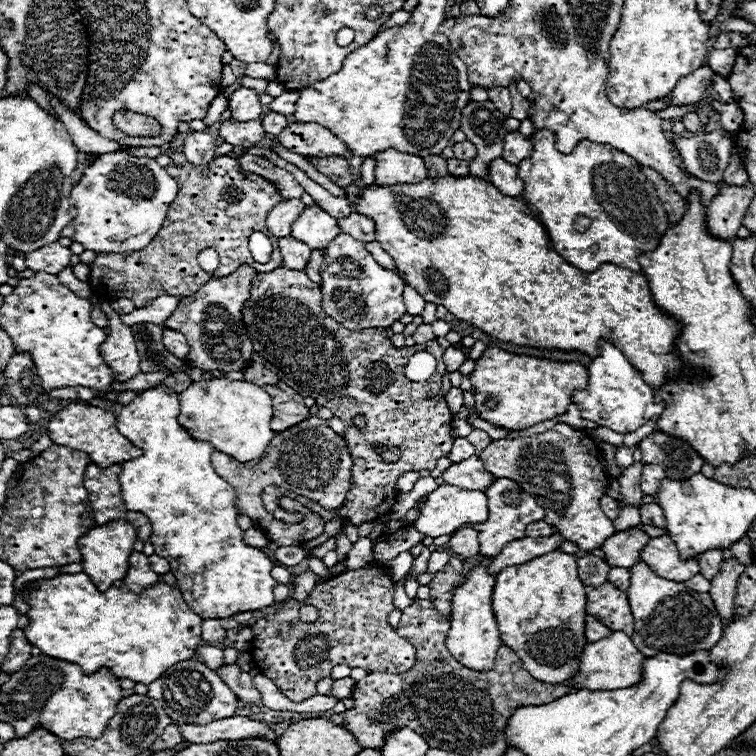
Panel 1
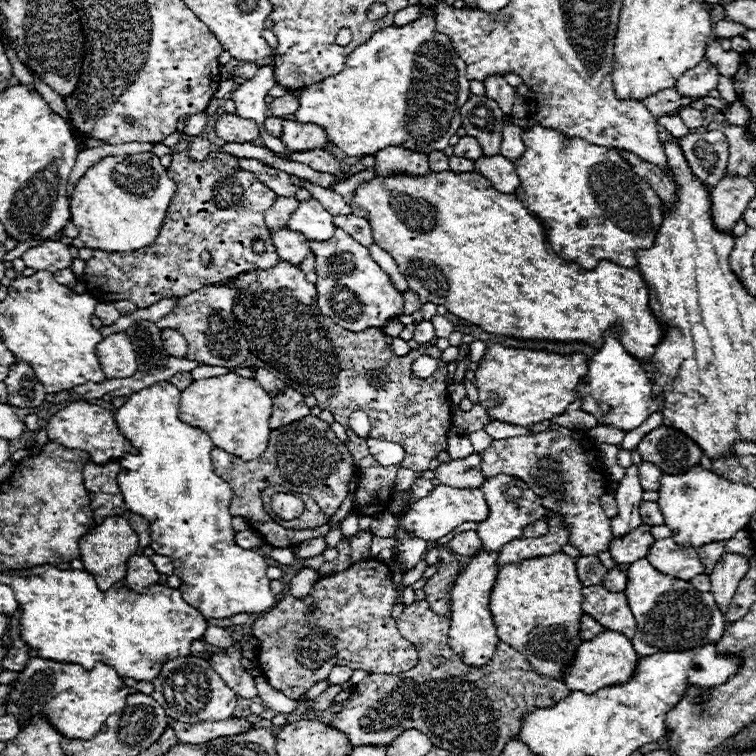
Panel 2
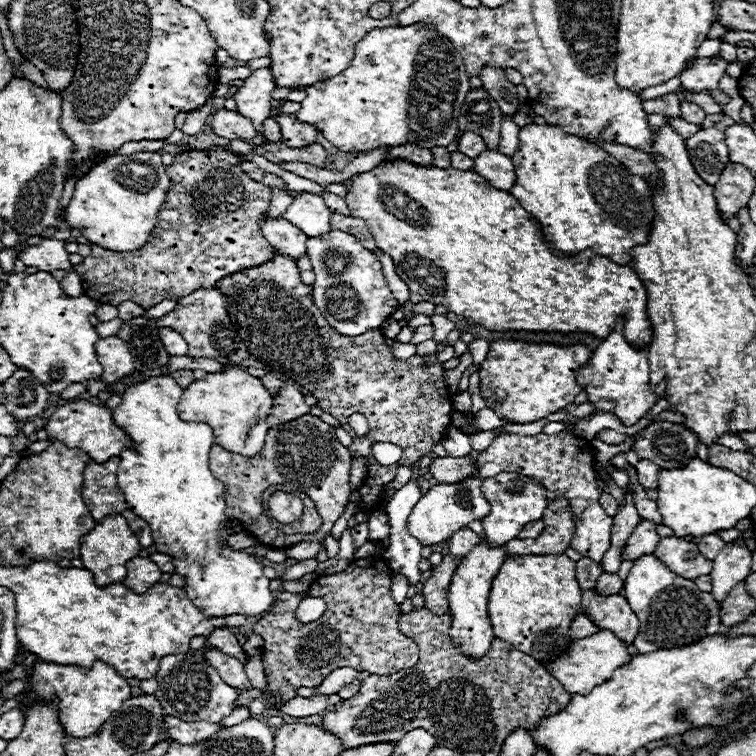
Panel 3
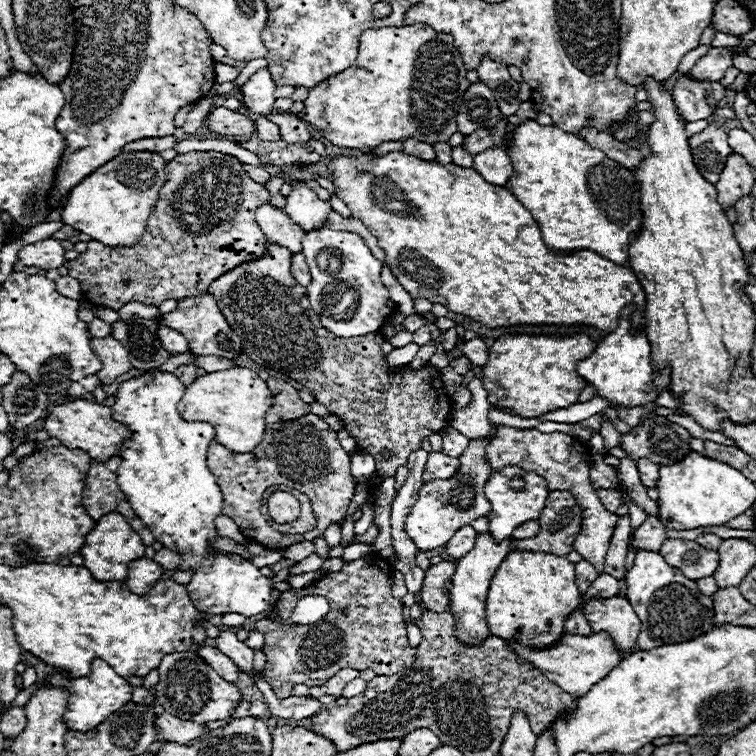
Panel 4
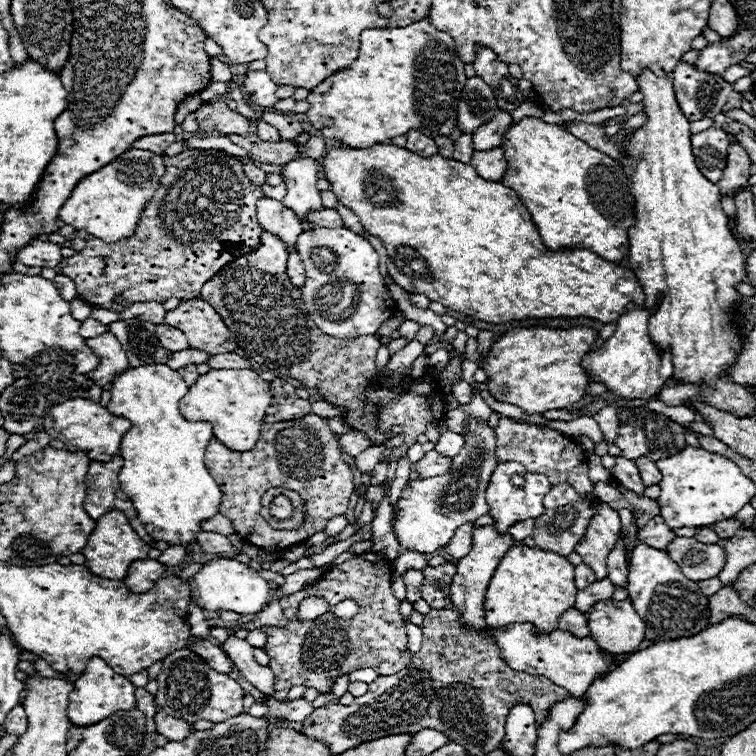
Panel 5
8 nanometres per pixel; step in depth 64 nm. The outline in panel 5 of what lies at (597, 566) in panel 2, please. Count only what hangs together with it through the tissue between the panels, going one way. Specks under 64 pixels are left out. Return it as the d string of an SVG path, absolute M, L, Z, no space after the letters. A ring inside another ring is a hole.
M578 564L578 566L576 566L576 570L574 570L574 582L576 582L578 590L584 590L584 588L590 586L590 582L594 582L594 580L596 580L596 576L594 576L594 572L590 570L590 566L586 566L586 564Z

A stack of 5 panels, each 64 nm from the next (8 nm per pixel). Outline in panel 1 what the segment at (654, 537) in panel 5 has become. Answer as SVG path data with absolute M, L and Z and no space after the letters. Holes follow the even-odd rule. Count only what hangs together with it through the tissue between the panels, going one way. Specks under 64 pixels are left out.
M640 530L616 532L600 546L610 566L634 566L638 564L638 550L646 544L646 534Z

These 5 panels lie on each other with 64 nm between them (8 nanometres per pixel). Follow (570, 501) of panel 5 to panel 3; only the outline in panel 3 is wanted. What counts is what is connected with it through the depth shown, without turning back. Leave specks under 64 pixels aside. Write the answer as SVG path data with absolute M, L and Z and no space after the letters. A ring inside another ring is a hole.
M558 498L556 502L548 504L546 514L542 516L542 522L546 524L546 530L538 538L526 538L526 542L522 542L522 540L508 542L504 546L506 558L514 558L514 556L538 556L538 554L562 554L570 546L570 540L574 536L574 520L572 520L570 510L566 510L566 498Z

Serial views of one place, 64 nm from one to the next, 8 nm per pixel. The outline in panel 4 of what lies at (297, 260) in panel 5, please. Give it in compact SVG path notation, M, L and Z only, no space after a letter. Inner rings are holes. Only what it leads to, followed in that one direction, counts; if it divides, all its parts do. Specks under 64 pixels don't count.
M294 254L292 256L292 274L298 280L298 284L308 286L310 284L310 272L308 272L308 264L304 260L302 254Z

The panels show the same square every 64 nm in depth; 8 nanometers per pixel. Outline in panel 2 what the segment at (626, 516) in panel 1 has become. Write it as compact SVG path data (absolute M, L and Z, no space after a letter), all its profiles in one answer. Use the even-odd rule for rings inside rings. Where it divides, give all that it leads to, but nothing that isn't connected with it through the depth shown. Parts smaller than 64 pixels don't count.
M632 464L630 468L626 468L626 476L620 480L614 498L618 502L618 516L612 518L612 534L614 538L620 538L622 534L628 534L630 530L642 524L640 512L638 512L638 506L642 502L638 464Z

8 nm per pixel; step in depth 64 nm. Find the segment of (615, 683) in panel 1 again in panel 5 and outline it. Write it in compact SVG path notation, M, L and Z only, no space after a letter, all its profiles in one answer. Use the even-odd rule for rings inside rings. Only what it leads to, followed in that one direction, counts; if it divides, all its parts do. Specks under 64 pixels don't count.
M514 624L508 630L490 630L488 628L482 634L496 638L496 642L500 644L504 660L514 670L546 676L546 678L550 678L550 682L568 690L574 698L584 696L588 686L596 678L608 674L610 664L614 660L612 654L604 654L600 650L598 642L592 636L578 638L578 636L572 636L570 632L562 632L562 630L554 630L550 634L536 636L536 634L532 634L532 624Z

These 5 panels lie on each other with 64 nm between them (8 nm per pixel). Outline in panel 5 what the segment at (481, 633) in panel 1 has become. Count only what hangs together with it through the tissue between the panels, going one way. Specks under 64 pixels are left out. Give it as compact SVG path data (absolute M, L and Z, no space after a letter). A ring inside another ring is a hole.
M484 526L484 528L474 528L474 546L466 558L460 558L456 562L456 576L450 586L450 596L452 596L452 606L454 610L460 612L460 622L472 630L484 630L484 596L488 590L488 582L496 572L496 566L504 558L504 554L514 546L514 540L510 534L496 534L494 526Z

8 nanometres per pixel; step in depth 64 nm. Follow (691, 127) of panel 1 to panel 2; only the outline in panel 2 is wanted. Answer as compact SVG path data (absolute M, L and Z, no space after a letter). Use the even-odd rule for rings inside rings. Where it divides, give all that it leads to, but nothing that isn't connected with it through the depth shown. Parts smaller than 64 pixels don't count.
M686 108L686 110L680 114L680 118L684 120L684 124L686 124L690 130L700 128L700 126L702 126L702 122L704 122L702 112L698 112L698 110L694 110L694 108Z

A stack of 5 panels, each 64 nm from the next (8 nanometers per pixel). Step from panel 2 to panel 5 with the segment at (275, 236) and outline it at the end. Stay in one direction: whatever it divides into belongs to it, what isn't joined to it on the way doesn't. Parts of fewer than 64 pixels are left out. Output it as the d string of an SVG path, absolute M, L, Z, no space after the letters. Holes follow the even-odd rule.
M262 198L256 208L256 218L266 232L280 238L288 246L288 250L294 250L298 236L304 230L304 224L296 218L292 210L284 208L280 200Z

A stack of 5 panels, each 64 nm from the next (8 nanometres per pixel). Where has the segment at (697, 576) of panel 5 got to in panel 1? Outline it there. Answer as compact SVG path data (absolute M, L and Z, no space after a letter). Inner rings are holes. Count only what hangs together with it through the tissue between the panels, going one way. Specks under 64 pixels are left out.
M668 534L650 538L648 544L640 550L640 562L646 562L660 578L668 578L674 582L684 582L700 570L696 560L680 560L676 544Z

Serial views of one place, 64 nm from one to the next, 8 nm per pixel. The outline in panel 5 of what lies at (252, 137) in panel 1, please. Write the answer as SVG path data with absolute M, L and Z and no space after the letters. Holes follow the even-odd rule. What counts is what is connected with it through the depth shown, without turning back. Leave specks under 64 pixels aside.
M204 102L196 114L200 130L204 132L246 136L250 130L250 118L230 110L224 102Z

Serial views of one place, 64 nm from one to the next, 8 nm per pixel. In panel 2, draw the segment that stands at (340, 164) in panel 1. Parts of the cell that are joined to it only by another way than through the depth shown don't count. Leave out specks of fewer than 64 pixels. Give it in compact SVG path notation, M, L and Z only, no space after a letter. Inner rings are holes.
M310 150L310 152L292 152L290 154L294 162L302 162L308 164L310 168L314 168L316 172L326 172L332 176L340 176L344 174L344 170L340 168L340 160L334 158L332 154L324 152L324 150Z

